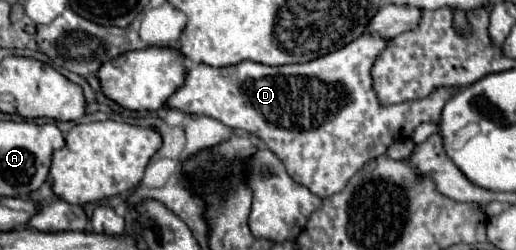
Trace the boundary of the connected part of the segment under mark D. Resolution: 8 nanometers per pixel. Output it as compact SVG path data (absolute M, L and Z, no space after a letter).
M366 33L346 47L308 63L280 67L242 61L218 69L200 63L186 71L184 83L166 105L182 113L206 115L232 129L258 135L282 159L294 181L306 185L320 197L328 197L330 193L342 191L368 159L380 157L390 143L404 139L406 127L410 137L416 125L424 121L438 123L446 99L456 91L436 89L422 101L380 107L372 91L370 65L386 43Z

